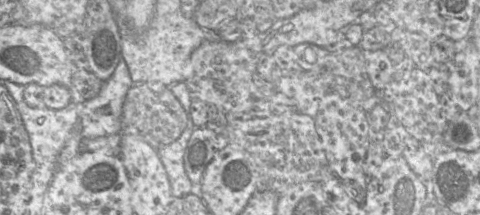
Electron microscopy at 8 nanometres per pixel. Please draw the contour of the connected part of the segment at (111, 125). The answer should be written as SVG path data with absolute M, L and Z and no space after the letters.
M120 58L115 71L108 80L103 82L102 88L96 97L90 100L73 98L73 102L79 103L74 112L77 115L77 121L81 123L83 138L92 139L122 132L122 107L126 94L132 85L133 81L128 67L125 61Z

